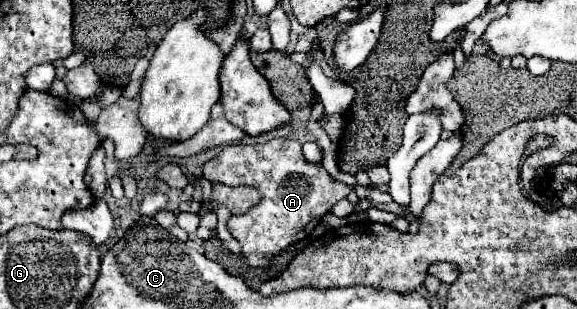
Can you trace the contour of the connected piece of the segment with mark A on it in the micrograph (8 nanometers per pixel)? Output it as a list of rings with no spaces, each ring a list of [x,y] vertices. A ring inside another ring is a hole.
[[[274,138],[264,144],[226,146],[218,156],[204,164],[202,176],[206,180],[226,186],[254,186],[260,192],[260,202],[242,216],[230,216],[228,230],[240,242],[242,258],[254,266],[264,268],[268,262],[284,252],[292,242],[308,238],[322,216],[332,206],[346,198],[346,184],[336,182],[320,164],[310,164],[302,156],[300,142]]]

